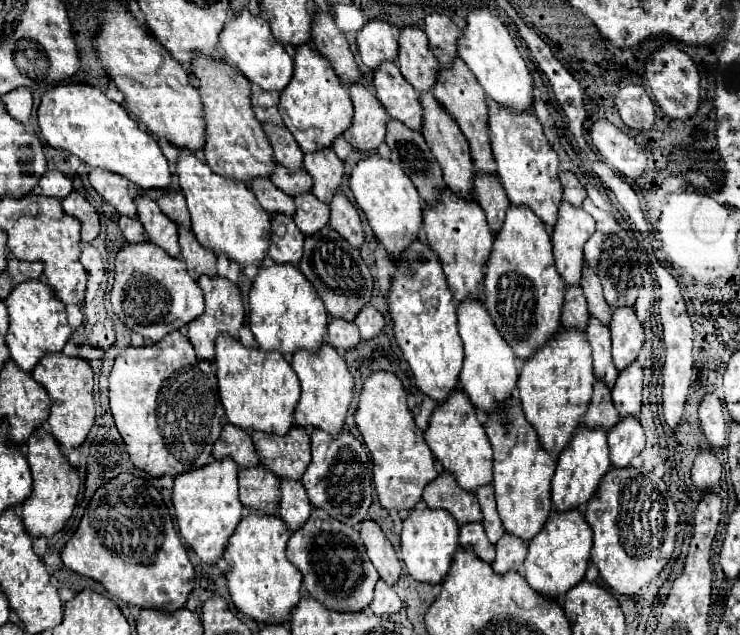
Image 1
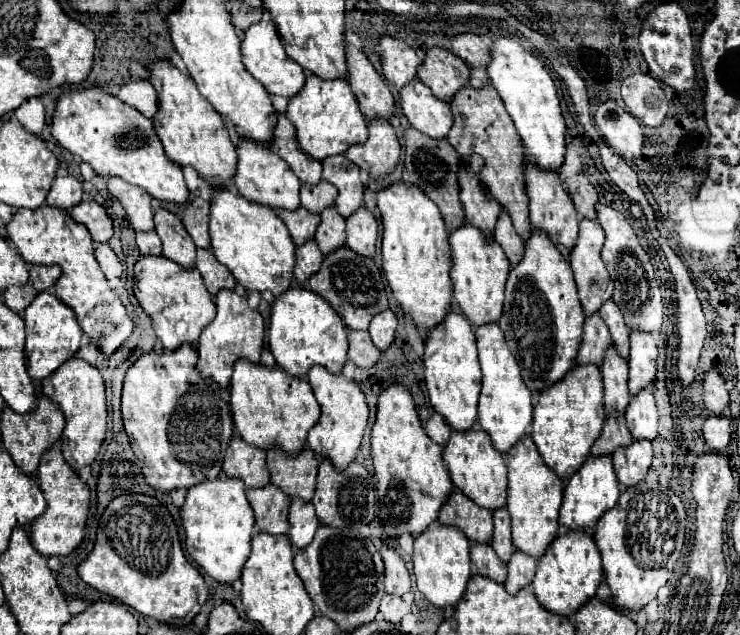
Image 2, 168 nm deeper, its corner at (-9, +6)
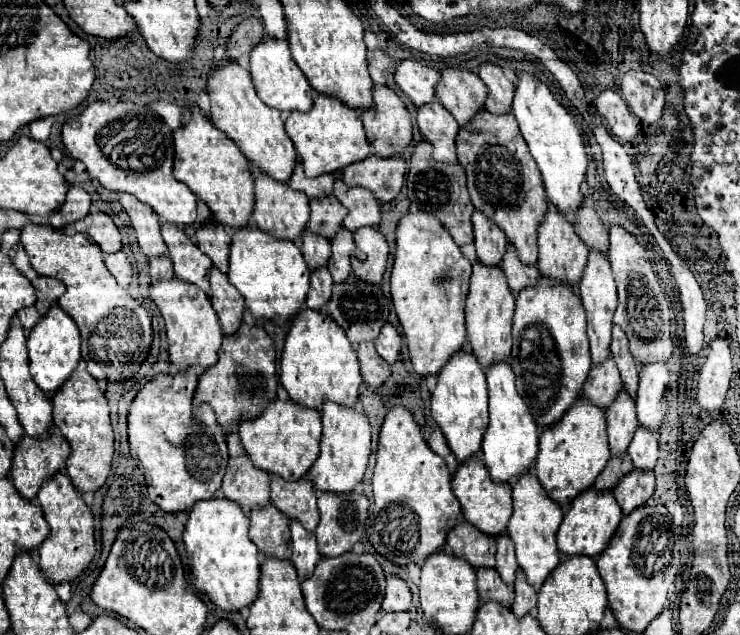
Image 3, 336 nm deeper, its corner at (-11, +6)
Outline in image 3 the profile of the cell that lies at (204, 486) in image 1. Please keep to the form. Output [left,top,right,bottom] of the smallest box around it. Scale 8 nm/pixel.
[184,497,258,611]

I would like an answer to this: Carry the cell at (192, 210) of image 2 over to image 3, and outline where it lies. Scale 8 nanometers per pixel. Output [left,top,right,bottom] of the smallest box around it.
[196,221,232,273]

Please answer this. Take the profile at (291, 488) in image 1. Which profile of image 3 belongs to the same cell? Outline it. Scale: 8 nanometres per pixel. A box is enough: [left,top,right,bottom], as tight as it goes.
[290,519,320,577]

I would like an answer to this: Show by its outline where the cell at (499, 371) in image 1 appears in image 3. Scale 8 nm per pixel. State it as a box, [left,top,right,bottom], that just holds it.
[482,361,538,481]

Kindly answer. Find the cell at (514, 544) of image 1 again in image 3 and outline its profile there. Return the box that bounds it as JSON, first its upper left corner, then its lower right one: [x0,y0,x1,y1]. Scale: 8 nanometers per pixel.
[512,569,536,617]

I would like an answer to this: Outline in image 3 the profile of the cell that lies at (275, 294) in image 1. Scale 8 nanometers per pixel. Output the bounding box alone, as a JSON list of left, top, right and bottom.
[280,309,362,409]

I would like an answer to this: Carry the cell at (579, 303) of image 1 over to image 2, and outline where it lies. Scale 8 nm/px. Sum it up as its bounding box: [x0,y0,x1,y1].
[578,315,612,367]

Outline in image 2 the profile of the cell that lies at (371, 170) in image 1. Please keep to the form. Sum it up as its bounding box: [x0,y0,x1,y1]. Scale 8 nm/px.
[378,183,452,337]

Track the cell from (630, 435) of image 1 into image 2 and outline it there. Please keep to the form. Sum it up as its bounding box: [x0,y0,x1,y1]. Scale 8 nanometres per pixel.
[612,441,652,487]

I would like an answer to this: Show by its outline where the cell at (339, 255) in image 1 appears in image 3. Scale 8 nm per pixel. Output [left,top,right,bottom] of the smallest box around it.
[324,273,390,347]

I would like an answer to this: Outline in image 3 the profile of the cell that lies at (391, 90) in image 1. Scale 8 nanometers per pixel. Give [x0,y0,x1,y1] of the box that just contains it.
[416,101,460,163]

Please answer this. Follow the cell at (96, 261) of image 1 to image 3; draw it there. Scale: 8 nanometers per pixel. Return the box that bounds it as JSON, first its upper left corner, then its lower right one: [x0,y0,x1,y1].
[104,251,132,287]

